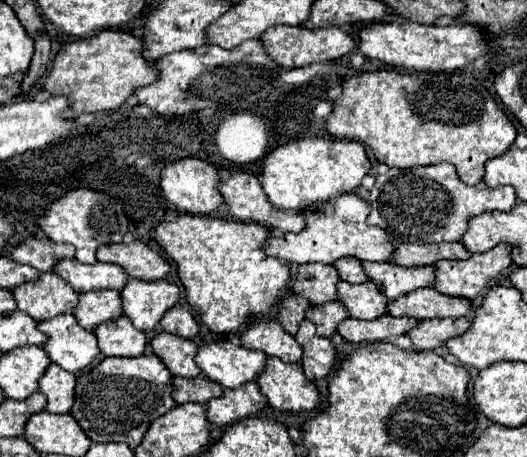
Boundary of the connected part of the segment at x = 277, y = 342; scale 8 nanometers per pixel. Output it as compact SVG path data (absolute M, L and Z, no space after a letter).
M274 319L248 321L248 327L240 335L240 343L248 349L264 351L268 357L280 357L282 361L302 359L302 347Z

